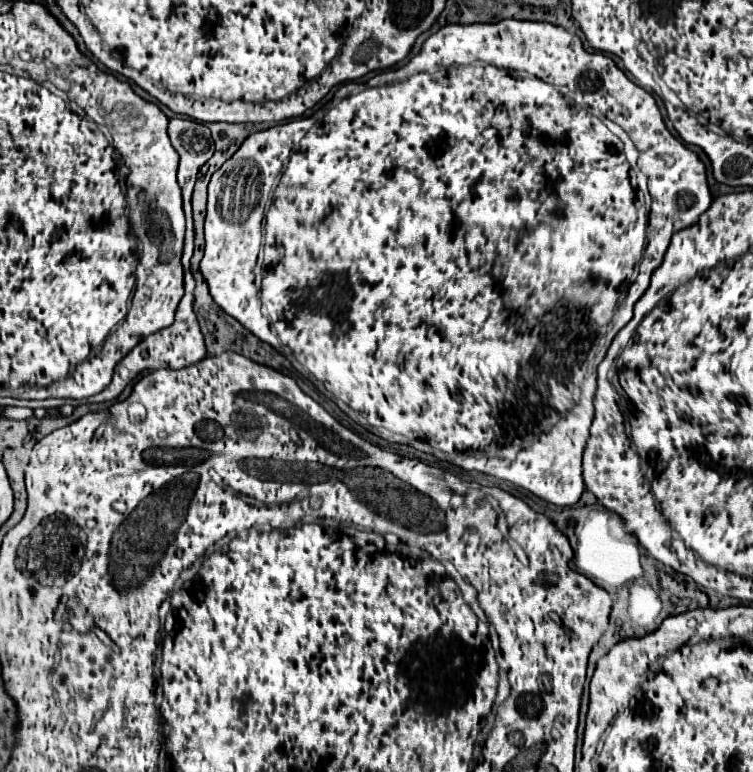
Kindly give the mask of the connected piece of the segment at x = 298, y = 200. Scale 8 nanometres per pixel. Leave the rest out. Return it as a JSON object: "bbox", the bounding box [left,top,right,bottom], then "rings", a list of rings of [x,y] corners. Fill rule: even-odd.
{"bbox":[201,19,713,505],"rings":[[[505,19],[499,23],[445,25],[424,42],[421,53],[412,57],[409,63],[376,74],[359,92],[354,81],[345,83],[340,89],[346,86],[352,89],[343,98],[336,99],[321,119],[293,119],[267,131],[253,133],[233,157],[213,173],[205,217],[205,255],[201,259],[201,271],[211,297],[255,337],[275,347],[293,365],[299,363],[305,367],[329,393],[333,393],[333,397],[365,417],[371,427],[401,435],[385,439],[407,443],[417,451],[429,453],[461,469],[473,469],[509,481],[553,505],[575,505],[585,491],[581,455],[593,421],[597,365],[603,359],[603,347],[599,343],[607,337],[607,325],[613,319],[625,281],[633,279],[635,267],[641,263],[639,273],[653,273],[663,261],[671,235],[677,229],[697,223],[709,209],[713,197],[703,161],[671,135],[653,95],[629,80],[611,57],[589,53],[575,33],[545,21]],[[563,87],[569,87],[569,93],[565,93]],[[593,97],[597,97],[597,105],[599,101],[601,105],[605,101],[607,117],[617,124],[601,120],[587,111],[593,111]],[[631,168],[636,168],[637,181]],[[637,189],[644,195],[647,211],[637,200]],[[651,197],[653,211],[649,211]],[[261,245],[265,255],[261,267],[263,279],[261,287],[257,287],[253,269]],[[549,387],[559,387],[565,393],[551,397]]]}

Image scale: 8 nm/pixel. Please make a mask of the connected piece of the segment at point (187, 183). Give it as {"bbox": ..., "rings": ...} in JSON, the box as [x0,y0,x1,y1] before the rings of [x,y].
{"bbox":[169,119,215,227],"rings":[[[171,119],[169,121],[169,137],[173,147],[179,151],[179,185],[183,191],[183,209],[187,227],[193,227],[193,211],[191,211],[191,195],[195,189],[199,169],[211,159],[215,153],[215,143],[211,139],[211,131],[207,125],[193,119]]]}

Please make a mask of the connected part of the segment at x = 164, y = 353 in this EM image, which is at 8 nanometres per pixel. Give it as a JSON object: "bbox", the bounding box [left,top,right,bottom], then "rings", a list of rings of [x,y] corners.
{"bbox":[85,269,207,403],"rings":[[[187,269],[185,271],[185,295],[177,307],[177,317],[175,317],[175,323],[169,327],[169,329],[161,329],[157,333],[153,333],[151,337],[145,337],[137,349],[133,349],[129,355],[123,357],[123,361],[117,365],[115,369],[115,375],[113,375],[113,381],[107,389],[103,389],[101,393],[85,399],[85,403],[103,403],[103,401],[115,401],[123,391],[125,387],[143,371],[153,371],[153,369],[159,369],[159,367],[167,367],[167,369],[183,369],[187,365],[193,365],[201,359],[207,357],[207,349],[205,349],[205,337],[201,333],[201,327],[197,325],[197,315],[193,313],[193,289],[195,289],[195,277],[193,277],[193,271]]]}

